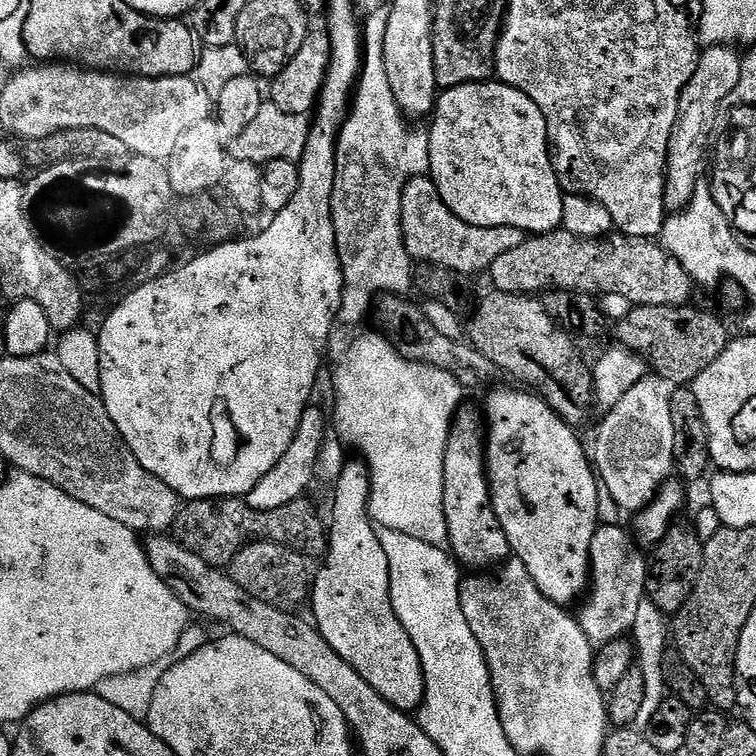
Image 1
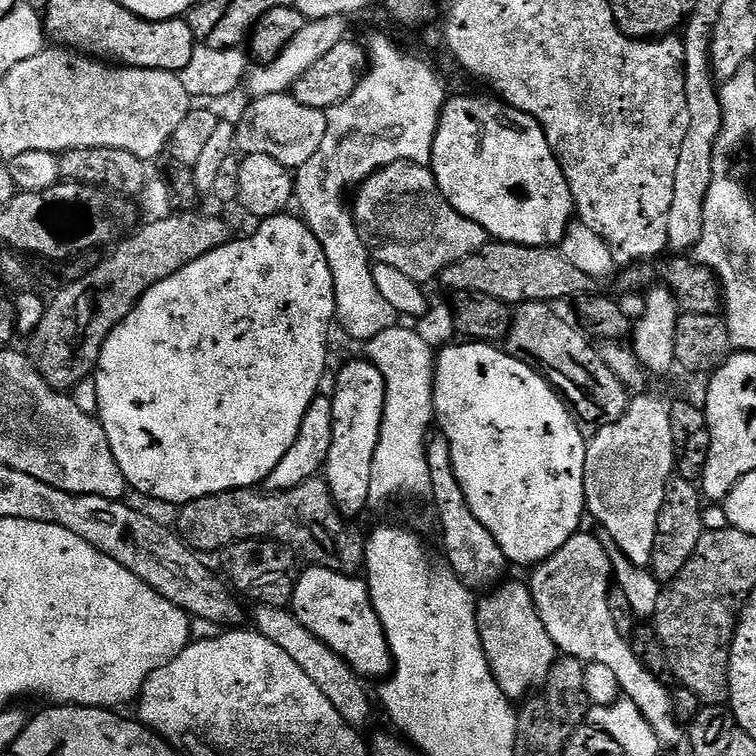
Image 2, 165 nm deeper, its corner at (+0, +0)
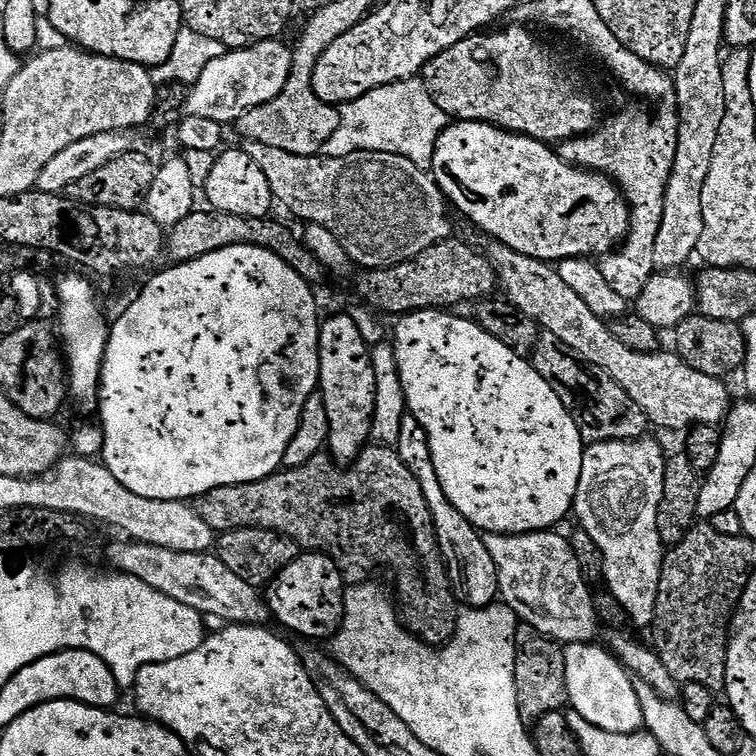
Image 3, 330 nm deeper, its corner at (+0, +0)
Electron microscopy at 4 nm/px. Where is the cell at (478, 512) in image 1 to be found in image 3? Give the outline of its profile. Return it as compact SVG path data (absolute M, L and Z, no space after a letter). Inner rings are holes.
M406 414L402 418L398 451L402 462L406 462L406 466L418 478L422 494L426 498L426 506L430 508L432 525L436 528L436 545L440 547L444 564L448 567L448 577L457 601L465 609L484 608L488 604L497 603L500 587L494 560L490 558L490 552L486 550L484 539L478 529L469 520L462 518L462 514L458 514L458 510L454 510L454 506L446 498L438 482L438 474L434 474L428 436L411 414Z

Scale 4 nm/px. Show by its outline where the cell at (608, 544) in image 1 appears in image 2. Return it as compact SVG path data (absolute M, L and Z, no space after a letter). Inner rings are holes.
M587 530L575 532L570 542L562 546L562 550L531 569L530 587L538 618L542 618L546 634L554 638L557 649L563 655L614 670L614 678L618 678L621 693L633 700L638 710L642 710L661 745L676 744L679 740L681 743L682 725L672 713L669 685L664 685L665 681L661 677L651 673L635 657L631 643L618 634L614 619L610 618L607 596L614 576L614 560L608 557L604 549L605 541L601 540L591 536Z

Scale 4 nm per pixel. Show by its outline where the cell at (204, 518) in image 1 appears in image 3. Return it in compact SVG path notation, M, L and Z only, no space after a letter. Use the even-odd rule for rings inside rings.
M368 446L360 453L358 459L352 461L347 466L338 466L331 455L321 454L310 458L310 462L306 462L297 468L284 468L276 472L273 476L262 478L258 482L246 482L245 484L235 484L234 486L218 486L214 490L210 490L206 494L197 496L194 501L194 509L198 518L212 528L213 533L219 534L229 532L230 530L242 530L243 528L261 528L262 530L274 530L278 534L282 534L286 538L290 538L301 549L307 550L312 554L319 554L330 558L334 562L334 566L344 577L345 585L363 584L375 574L379 568L392 568L392 576L396 579L396 592L394 591L394 603L398 609L398 615L405 628L412 633L413 636L423 640L424 643L433 646L443 646L451 640L452 635L456 632L456 618L458 615L458 601L452 592L452 583L448 577L448 567L444 564L444 559L440 553L440 547L436 545L436 528L432 525L432 515L430 508L426 506L426 498L422 494L422 488L418 482L418 478L406 466L406 462L402 462L399 451L392 446Z

